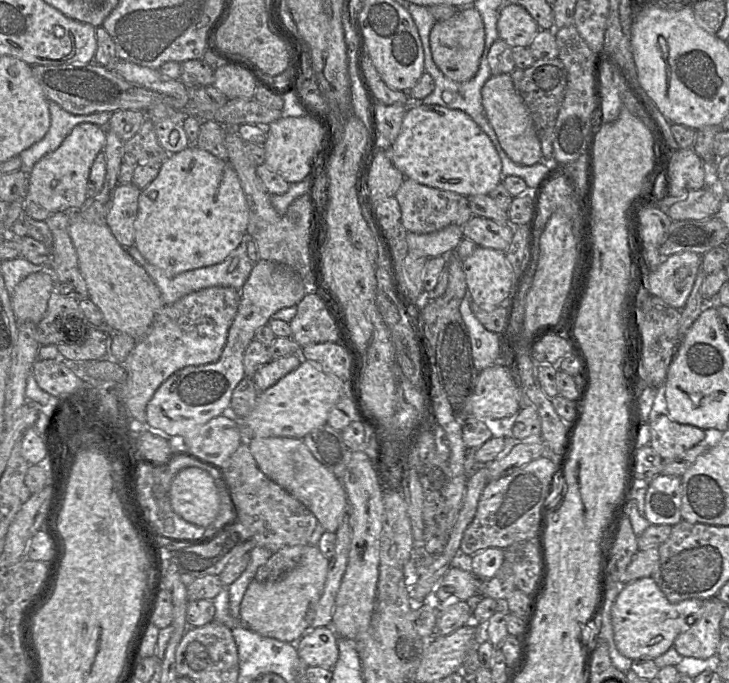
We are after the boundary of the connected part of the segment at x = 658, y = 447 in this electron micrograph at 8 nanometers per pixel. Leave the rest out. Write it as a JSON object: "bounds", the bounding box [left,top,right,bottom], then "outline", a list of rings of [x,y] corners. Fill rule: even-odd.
{"bounds":[644,413,705,461],"outline":[[[655,413],[653,419],[644,423],[648,423],[649,445],[664,461],[674,460],[705,439],[704,430],[677,423],[666,413]]]}

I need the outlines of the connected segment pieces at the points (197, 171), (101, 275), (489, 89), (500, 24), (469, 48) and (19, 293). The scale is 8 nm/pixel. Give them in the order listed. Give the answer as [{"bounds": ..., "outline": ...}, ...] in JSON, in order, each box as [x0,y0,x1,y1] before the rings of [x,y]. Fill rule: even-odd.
[{"bounds":[134,145,248,277],"outline":[[[189,145],[184,150],[171,154],[161,165],[157,177],[144,188],[138,199],[138,214],[134,222],[135,246],[142,256],[151,264],[159,267],[167,276],[174,277],[188,270],[194,270],[202,267],[213,266],[221,263],[228,255],[234,251],[241,243],[245,234],[247,234],[248,225],[248,205],[245,194],[240,184],[237,173],[228,161],[221,160],[211,153],[198,148],[195,145]]]},{"bounds":[69,210,163,339],"outline":[[[76,210],[69,212],[69,219],[69,235],[77,253],[80,273],[88,288],[88,298],[99,308],[104,322],[113,331],[141,339],[163,306],[158,286],[118,243],[106,223],[88,222]]]},{"bounds":[481,74,542,166],"outline":[[[509,74],[491,75],[481,89],[482,106],[507,156],[521,166],[532,166],[542,157],[541,144],[531,114]]]},{"bounds":[497,1,540,48],"outline":[[[505,1],[497,17],[498,39],[511,48],[527,48],[540,30],[534,19],[516,1]]]},{"bounds":[429,5,484,82],"outline":[[[472,5],[459,8],[449,19],[436,21],[429,33],[429,46],[435,65],[445,77],[455,82],[468,81],[476,74],[484,45],[482,18]]]},{"bounds":[10,271,55,324],"outline":[[[49,271],[32,273],[19,282],[10,295],[14,315],[19,323],[30,321],[38,324],[43,318],[55,280]]]}]

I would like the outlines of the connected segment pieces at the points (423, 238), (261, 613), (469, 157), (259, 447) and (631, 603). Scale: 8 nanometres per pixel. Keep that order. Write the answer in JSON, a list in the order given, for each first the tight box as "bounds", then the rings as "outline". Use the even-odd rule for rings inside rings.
[{"bounds":[406,224,462,257],"outline":[[[455,224],[432,233],[407,232],[406,234],[408,249],[421,250],[428,257],[447,256],[454,253],[462,238],[462,228]]]},{"bounds":[239,545,329,644],"outline":[[[305,545],[299,564],[279,579],[264,582],[253,579],[240,603],[239,619],[242,625],[261,636],[295,644],[311,629],[315,608],[324,589],[328,563],[329,559],[323,556],[317,546]]]},{"bounds":[383,103,502,196],"outline":[[[412,103],[406,110],[400,132],[391,145],[383,145],[390,152],[393,165],[417,183],[463,196],[488,194],[502,180],[502,162],[484,131],[463,111],[439,105]]]},{"bounds":[247,437,347,533],"outline":[[[292,437],[247,438],[250,452],[264,475],[302,503],[325,531],[335,533],[347,513],[347,497],[340,479],[323,466],[302,439]]]},{"bounds":[611,577,704,660],"outline":[[[645,577],[622,586],[611,608],[614,642],[619,653],[631,660],[655,659],[671,647],[676,637],[686,632],[703,613],[704,600],[688,599],[670,603],[652,577]]]}]

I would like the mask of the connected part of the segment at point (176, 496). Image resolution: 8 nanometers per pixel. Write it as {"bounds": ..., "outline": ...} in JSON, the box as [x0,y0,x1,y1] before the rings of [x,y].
{"bounds":[171,468,220,528],"outline":[[[185,468],[171,482],[172,510],[183,520],[207,528],[216,519],[220,496],[214,479],[200,468]]]}

